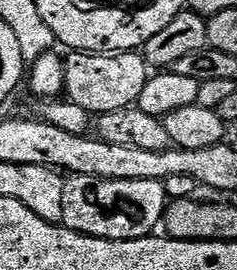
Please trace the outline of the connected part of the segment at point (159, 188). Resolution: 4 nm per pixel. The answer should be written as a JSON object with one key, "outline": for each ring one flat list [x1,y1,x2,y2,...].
{"outline":[[72,175,63,185,63,223,70,232,102,240,146,240,163,222,168,185,162,180,110,180]]}

